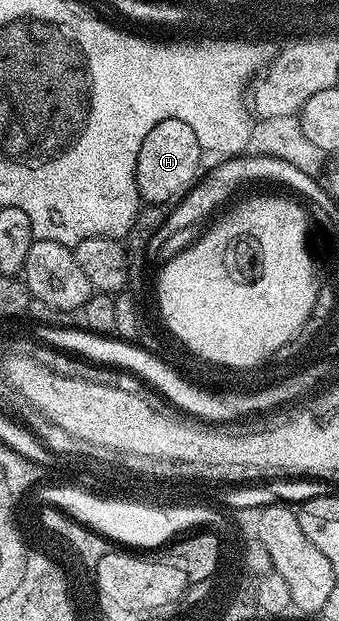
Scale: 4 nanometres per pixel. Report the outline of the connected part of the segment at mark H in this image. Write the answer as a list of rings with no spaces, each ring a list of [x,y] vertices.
[[[162,119],[162,123],[148,126],[136,160],[136,190],[145,206],[178,202],[197,184],[201,173],[198,135],[194,135],[190,123],[182,119]]]

